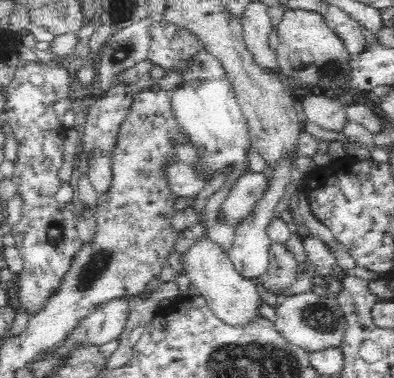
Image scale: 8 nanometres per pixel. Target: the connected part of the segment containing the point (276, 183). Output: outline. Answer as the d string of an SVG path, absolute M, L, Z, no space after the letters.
M285 160L276 170L272 172L272 179L270 179L269 187L265 195L254 205L252 215L244 221L240 226L236 227L235 238L229 256L234 266L240 275L247 279L256 279L256 277L263 277L268 270L270 263L269 248L272 243L268 239L266 228L275 218L274 212L278 203L284 195L286 185L290 183L292 177L298 177L296 169L292 170L292 161Z

